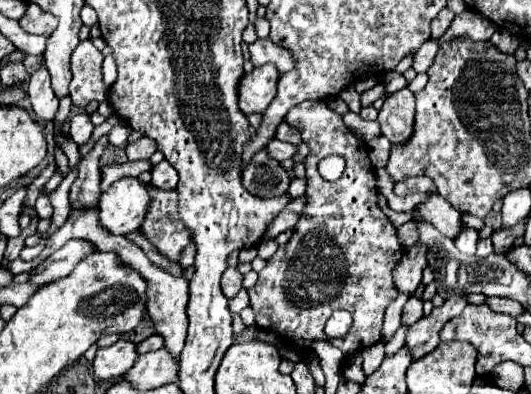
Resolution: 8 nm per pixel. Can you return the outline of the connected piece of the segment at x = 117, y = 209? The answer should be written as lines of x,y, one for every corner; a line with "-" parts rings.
124,177
102,193
98,203
100,225
108,229
110,235
128,235
138,231
144,221
148,203
148,185
134,177

